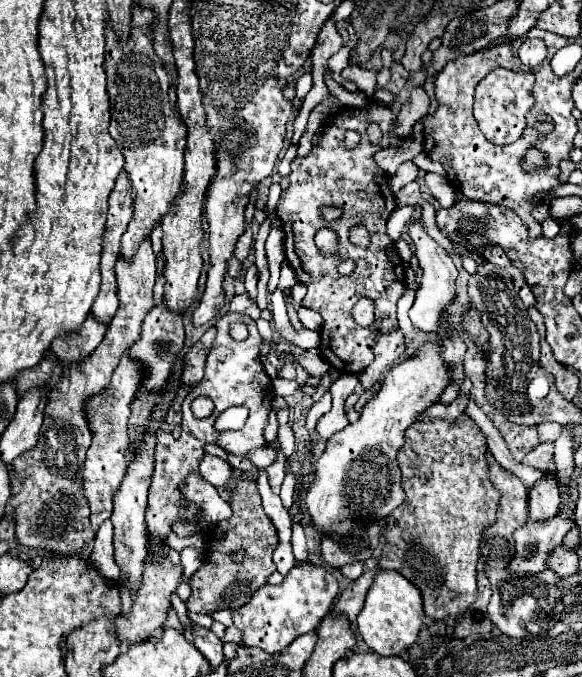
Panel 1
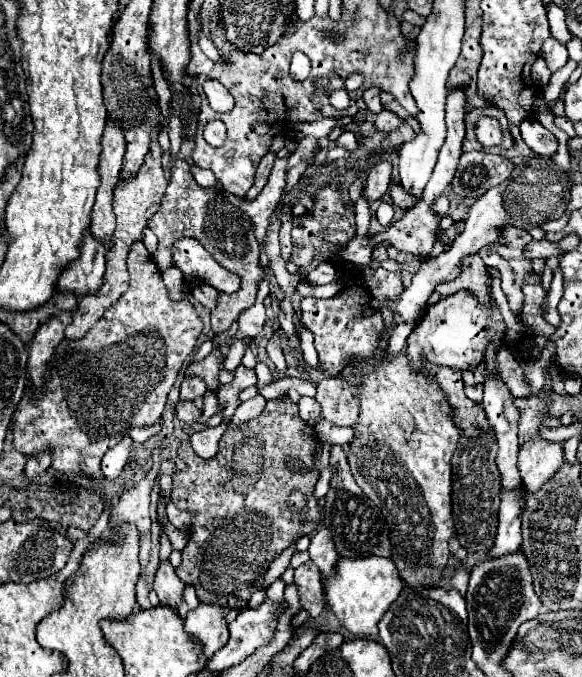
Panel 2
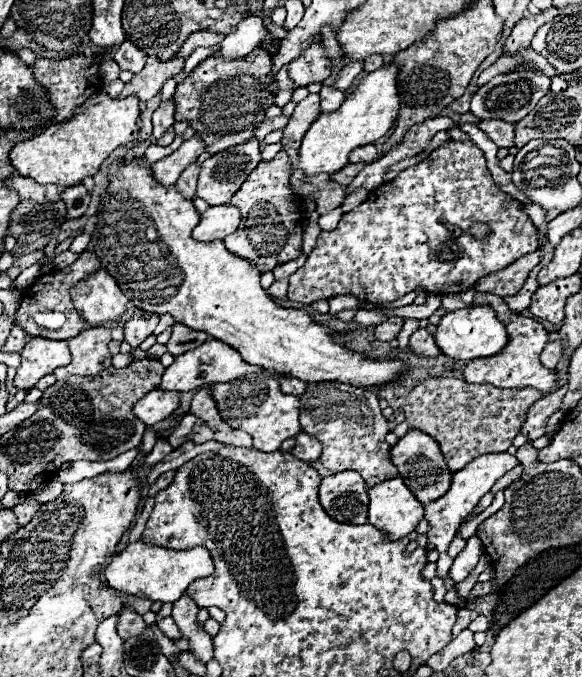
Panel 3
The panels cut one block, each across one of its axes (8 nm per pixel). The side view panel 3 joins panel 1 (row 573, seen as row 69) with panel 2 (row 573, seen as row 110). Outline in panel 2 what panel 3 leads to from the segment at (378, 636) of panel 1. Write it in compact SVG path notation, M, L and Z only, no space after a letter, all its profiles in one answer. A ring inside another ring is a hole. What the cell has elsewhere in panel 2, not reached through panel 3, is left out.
M338 558L336 574L322 578L322 592L336 618L352 634L376 634L378 620L402 592L402 580L390 558Z

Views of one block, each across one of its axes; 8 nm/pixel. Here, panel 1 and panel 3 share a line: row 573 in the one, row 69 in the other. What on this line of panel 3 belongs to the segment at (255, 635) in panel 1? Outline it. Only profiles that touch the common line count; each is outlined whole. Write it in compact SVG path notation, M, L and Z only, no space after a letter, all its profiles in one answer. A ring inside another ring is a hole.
M322 42L312 44L306 54L298 56L288 64L288 74L294 82L294 88L312 84L312 82L324 82L332 72L332 62L324 56Z

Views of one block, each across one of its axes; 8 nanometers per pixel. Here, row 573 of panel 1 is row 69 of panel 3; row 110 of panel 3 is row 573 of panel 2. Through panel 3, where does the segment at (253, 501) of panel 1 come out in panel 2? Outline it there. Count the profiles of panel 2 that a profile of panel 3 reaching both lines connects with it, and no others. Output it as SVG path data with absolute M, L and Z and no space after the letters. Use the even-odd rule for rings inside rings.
M288 396L266 402L266 408L260 416L248 420L238 430L226 430L220 438L218 456L212 460L200 460L188 442L182 442L178 448L178 456L186 462L184 472L174 472L172 476L172 502L186 512L196 512L190 520L190 540L182 552L182 564L176 568L180 580L190 582L196 588L196 594L206 604L228 606L230 610L242 610L248 604L248 598L262 586L264 574L282 550L294 544L300 536L308 536L316 530L320 522L320 506L314 498L314 486L318 480L318 470L314 468L314 450L318 444L318 434L314 426L306 424L300 414L296 402ZM284 458L298 458L310 470L306 474L294 474L284 466ZM292 490L300 490L306 494L308 504L302 510L290 510L286 506L286 498Z

